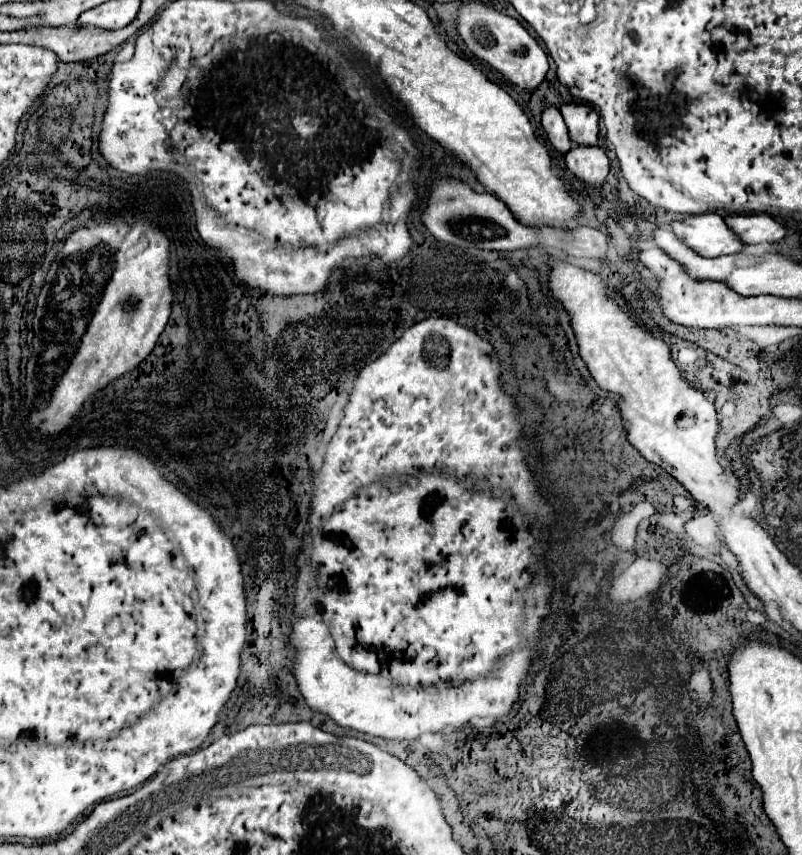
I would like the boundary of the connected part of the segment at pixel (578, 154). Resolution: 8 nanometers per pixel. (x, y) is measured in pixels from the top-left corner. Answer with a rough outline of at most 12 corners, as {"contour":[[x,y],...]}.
{"contour":[[575,145],[567,169],[589,185],[609,173],[601,147]]}

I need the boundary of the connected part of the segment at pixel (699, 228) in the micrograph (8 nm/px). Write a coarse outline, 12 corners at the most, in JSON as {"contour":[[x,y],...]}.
{"contour":[[717,213],[671,223],[681,241],[703,257],[747,247]]}

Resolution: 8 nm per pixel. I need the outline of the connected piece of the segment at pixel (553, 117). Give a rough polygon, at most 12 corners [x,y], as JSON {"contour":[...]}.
{"contour":[[547,105],[541,123],[557,151],[571,149],[559,109]]}

